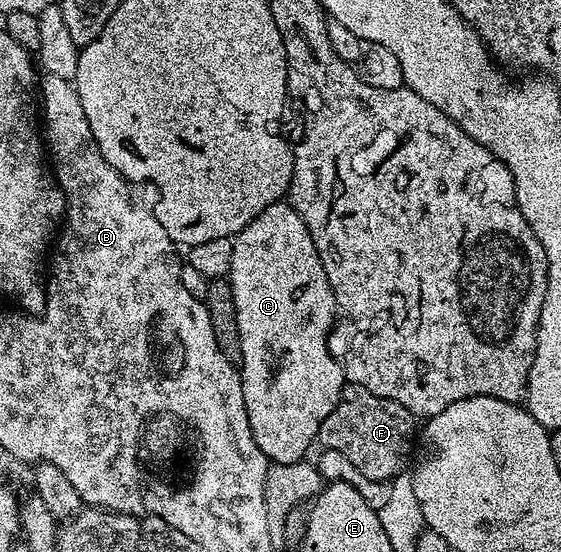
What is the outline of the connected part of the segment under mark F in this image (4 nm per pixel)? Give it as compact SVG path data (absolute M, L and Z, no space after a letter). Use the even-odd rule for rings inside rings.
M347 384L344 385L333 412L325 416L325 424L321 424L317 442L324 450L341 452L341 456L345 456L345 460L349 460L356 468L361 468L365 476L373 480L390 482L412 465L413 447L417 442L417 418L409 412L409 408L397 404L397 400L389 400L385 396L373 396L369 388Z

